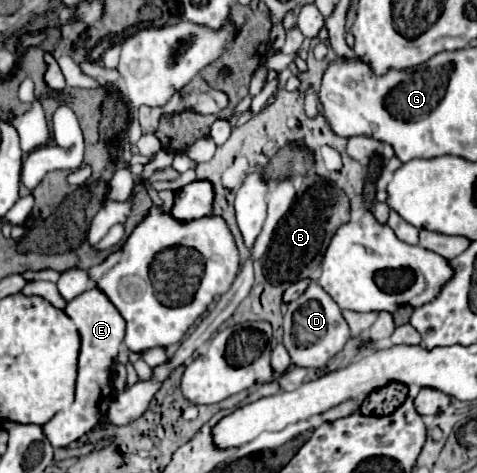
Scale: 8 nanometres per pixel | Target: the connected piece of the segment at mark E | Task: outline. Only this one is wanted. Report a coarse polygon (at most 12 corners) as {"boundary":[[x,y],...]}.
{"boundary":[[98,288],[64,312],[80,334],[76,398],[42,426],[54,448],[92,432],[114,398],[124,318]]}

